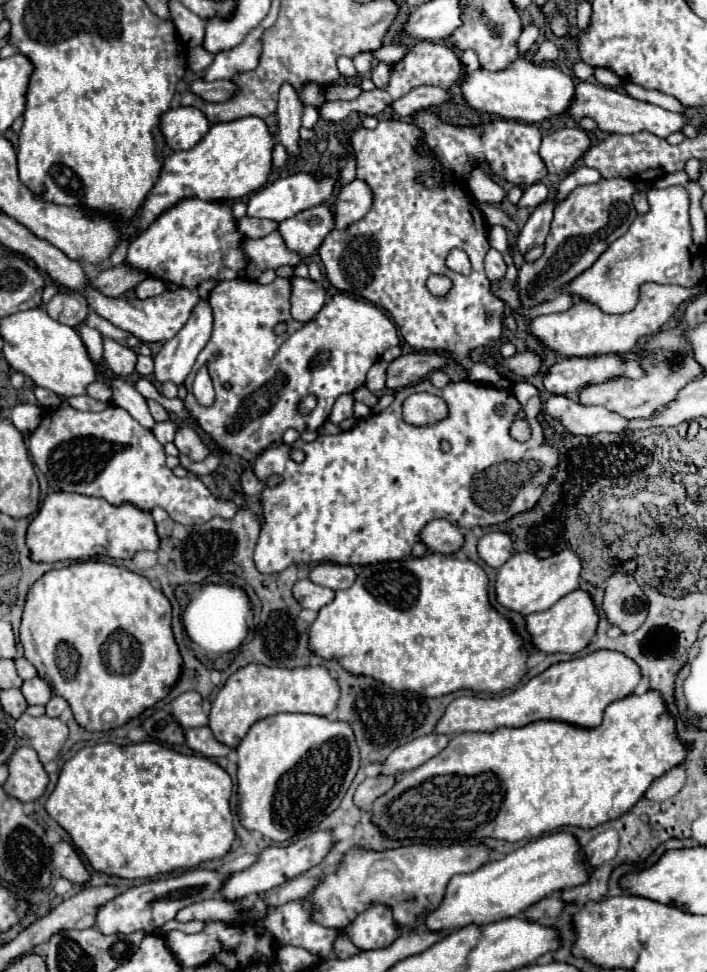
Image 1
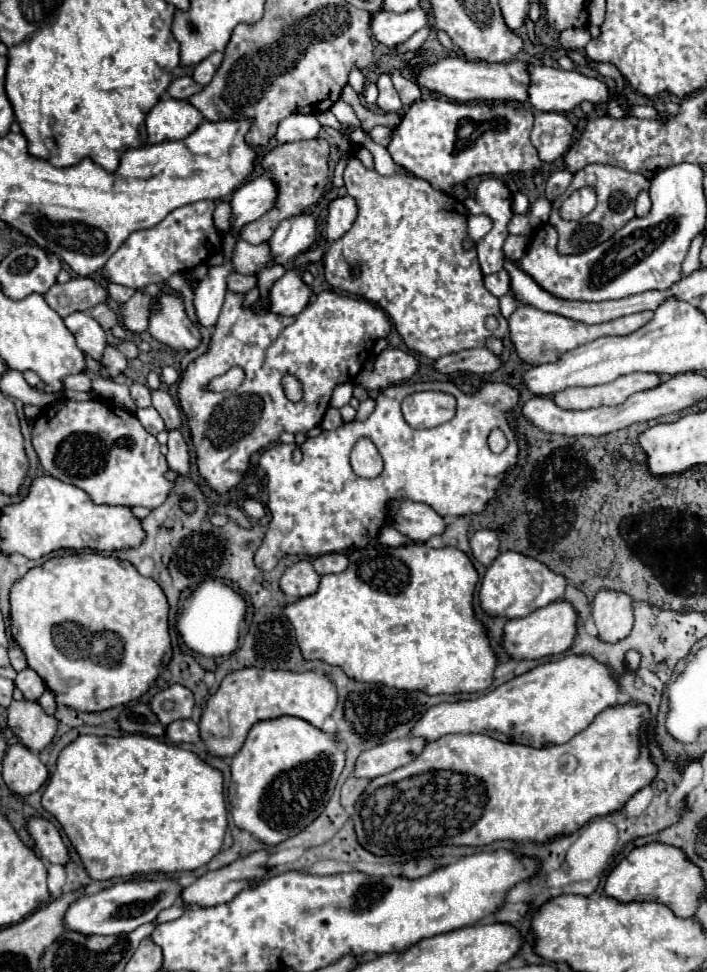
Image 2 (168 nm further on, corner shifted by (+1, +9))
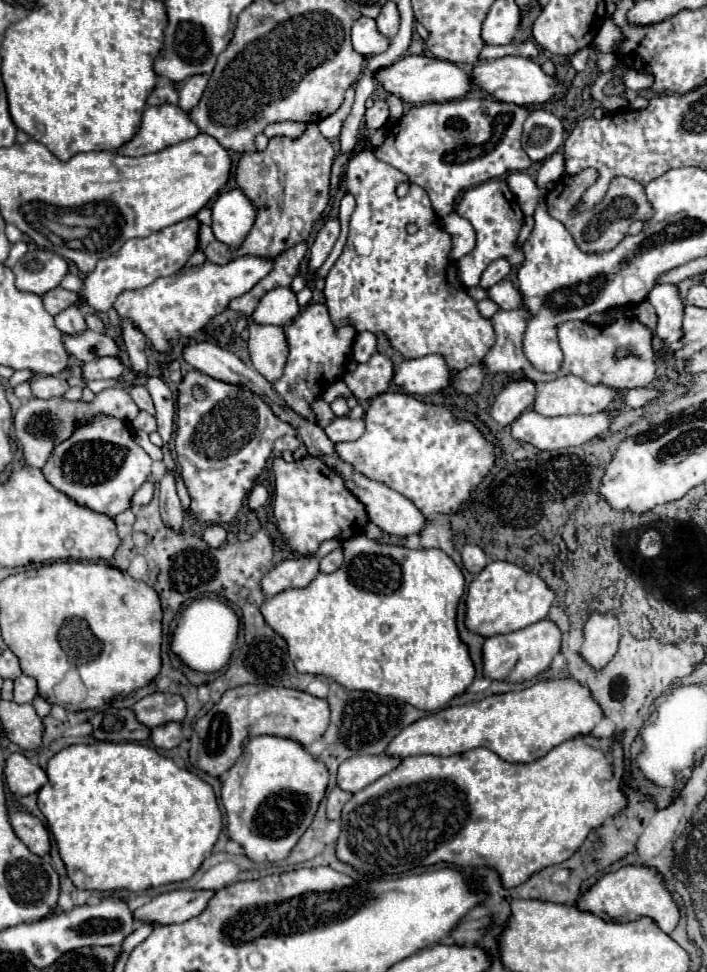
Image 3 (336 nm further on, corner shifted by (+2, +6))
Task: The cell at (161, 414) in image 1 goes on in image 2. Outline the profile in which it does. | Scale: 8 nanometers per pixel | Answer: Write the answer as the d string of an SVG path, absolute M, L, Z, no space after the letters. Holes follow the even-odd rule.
M133 383L133 385L129 387L129 391L131 391L131 399L135 401L137 407L149 407L149 405L151 405L151 391L149 391L145 385Z

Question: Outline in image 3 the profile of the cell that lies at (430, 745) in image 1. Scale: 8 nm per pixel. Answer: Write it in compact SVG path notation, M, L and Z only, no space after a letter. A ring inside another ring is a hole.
M390 754L352 756L338 768L338 786L348 792L358 792L380 776L392 772L400 762L402 758Z

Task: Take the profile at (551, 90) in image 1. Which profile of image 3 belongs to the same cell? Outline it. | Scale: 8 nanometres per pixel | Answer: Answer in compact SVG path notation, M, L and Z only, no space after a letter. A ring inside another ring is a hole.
M404 56L390 68L384 68L376 74L376 78L384 84L384 88L396 96L400 96L408 104L426 104L426 102L442 102L442 100L458 100L474 90L472 76L456 66L454 62L430 58L430 56Z

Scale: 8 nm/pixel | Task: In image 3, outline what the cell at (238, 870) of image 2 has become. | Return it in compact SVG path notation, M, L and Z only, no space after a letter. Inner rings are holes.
M174 890L160 894L152 902L144 904L142 908L134 910L136 920L146 920L152 924L174 924L190 920L192 916L198 916L204 912L204 908L210 904L216 892L212 890Z

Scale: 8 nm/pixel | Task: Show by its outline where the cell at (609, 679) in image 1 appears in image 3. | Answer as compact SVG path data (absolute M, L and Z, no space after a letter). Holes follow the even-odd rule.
M544 678L520 692L494 694L472 706L448 706L428 714L404 728L386 752L400 758L416 754L452 756L484 746L508 762L532 762L558 744L592 732L602 718L604 712L586 684L572 678Z

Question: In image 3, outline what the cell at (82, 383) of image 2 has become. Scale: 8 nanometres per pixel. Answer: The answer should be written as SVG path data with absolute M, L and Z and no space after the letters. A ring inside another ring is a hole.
M36 376L32 382L32 392L36 398L60 398L68 392L68 382L66 378L58 376Z

